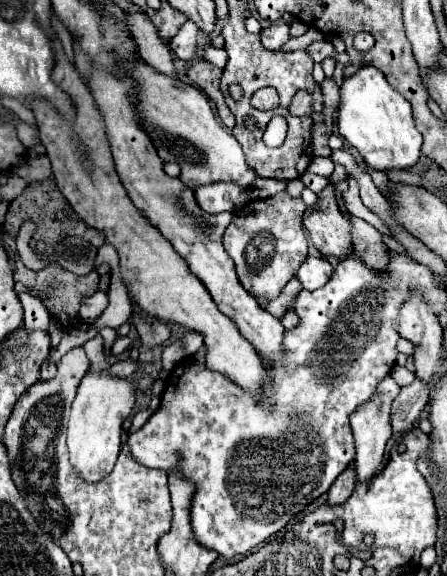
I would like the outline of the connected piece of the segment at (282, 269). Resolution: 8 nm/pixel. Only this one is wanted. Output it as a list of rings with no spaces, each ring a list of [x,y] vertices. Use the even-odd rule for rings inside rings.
[[[282,191],[268,199],[252,201],[234,215],[224,233],[224,249],[236,265],[242,287],[252,297],[274,299],[308,257],[308,241],[302,229],[304,211],[306,205],[302,199],[294,199],[288,191]]]

